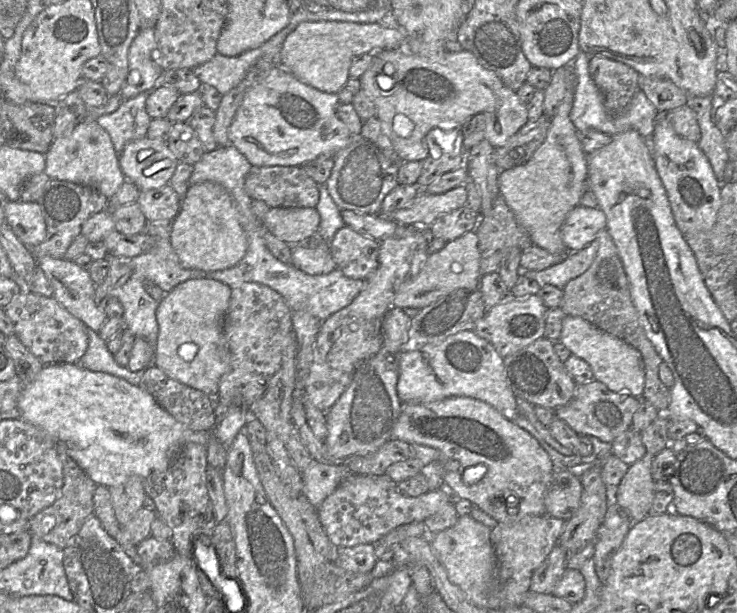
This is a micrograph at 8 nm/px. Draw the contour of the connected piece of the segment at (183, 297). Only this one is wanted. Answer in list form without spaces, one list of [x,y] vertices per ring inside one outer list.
[[[196,278],[165,294],[156,309],[159,331],[153,365],[168,377],[200,390],[218,394],[219,381],[230,369],[231,355],[224,335],[224,318],[232,288],[218,280]]]

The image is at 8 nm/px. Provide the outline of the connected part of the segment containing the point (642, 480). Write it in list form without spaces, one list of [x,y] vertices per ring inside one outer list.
[[[646,453],[629,466],[620,484],[611,491],[613,500],[633,522],[639,522],[651,513],[655,481],[651,464],[655,455]]]

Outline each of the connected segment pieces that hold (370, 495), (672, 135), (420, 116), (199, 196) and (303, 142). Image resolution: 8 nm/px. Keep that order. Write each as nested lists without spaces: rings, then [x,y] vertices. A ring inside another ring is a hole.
[[[347,474],[335,491],[317,509],[324,531],[334,548],[353,547],[378,542],[395,528],[413,522],[424,522],[453,497],[445,488],[428,491],[418,497],[402,495],[397,484],[386,474]]]
[[[657,113],[654,131],[654,164],[667,193],[675,223],[682,234],[710,230],[721,205],[720,183],[698,143],[679,136],[664,114]]]
[[[400,49],[380,50],[371,54],[371,64],[359,78],[361,91],[373,103],[376,117],[381,123],[382,131],[390,138],[399,159],[403,161],[421,162],[429,155],[426,139],[428,133],[435,129],[443,131],[458,130],[463,137],[462,144],[465,152],[482,140],[487,140],[494,148],[503,146],[528,121],[527,104],[524,104],[516,91],[506,86],[498,75],[484,66],[477,58],[465,49],[460,52],[445,51],[441,55],[422,57],[412,55]],[[390,64],[394,68],[392,78],[394,86],[389,91],[379,88],[376,77],[385,74],[384,67]]]
[[[211,181],[188,187],[181,199],[180,210],[171,223],[170,242],[184,268],[205,272],[236,265],[248,247],[247,236],[230,193]]]
[[[276,65],[262,82],[245,93],[229,127],[230,144],[256,167],[301,167],[320,156],[335,157],[353,138],[336,115],[338,104],[337,94],[308,86]]]

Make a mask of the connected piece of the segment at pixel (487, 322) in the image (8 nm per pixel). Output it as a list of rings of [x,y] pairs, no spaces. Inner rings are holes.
[[[508,294],[507,300],[485,312],[484,316],[476,323],[474,332],[488,341],[497,353],[505,358],[544,337],[547,309],[538,295],[514,298]]]

